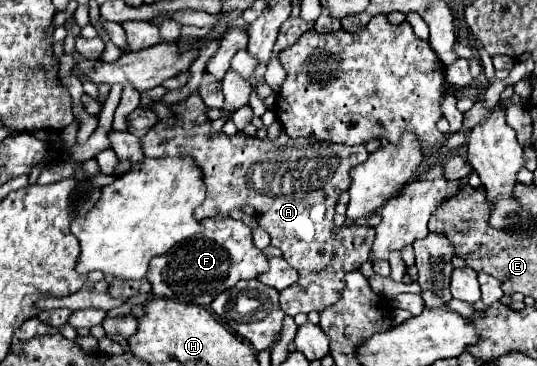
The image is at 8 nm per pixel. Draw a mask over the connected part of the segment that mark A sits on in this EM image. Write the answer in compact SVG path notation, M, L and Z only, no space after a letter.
M195 91L191 96L189 96L185 101L174 104L170 107L170 114L166 114L164 116L164 112L156 112L156 116L158 116L158 122L148 130L148 134L146 136L142 136L140 138L140 146L142 146L142 152L144 152L144 156L152 156L152 158L162 158L162 156L180 156L180 154L190 154L192 158L194 158L194 162L204 170L204 182L206 182L206 188L208 188L208 194L206 194L206 200L204 200L204 204L202 206L198 206L196 208L196 212L194 212L194 216L196 216L196 220L202 220L202 218L208 218L208 216L216 216L218 212L230 212L232 208L242 208L242 206L246 206L246 204L250 204L250 206L254 206L254 208L258 208L258 222L260 222L260 227L262 227L268 234L270 238L272 238L272 246L276 246L276 248L280 248L282 250L282 254L284 254L284 260L292 266L292 268L296 268L298 270L298 286L290 286L290 288L286 288L286 290L282 290L280 292L280 308L288 314L288 316L296 316L298 312L304 312L304 314L308 314L308 312L312 312L312 310L316 310L316 312L322 312L322 308L326 308L326 306L330 306L330 304L334 304L338 298L340 298L340 292L344 290L344 274L346 272L350 272L350 270L358 270L360 266L362 266L362 262L366 262L368 260L368 254L370 254L370 246L372 246L372 242L374 242L374 228L369 226L361 226L357 224L353 224L353 228L336 228L334 226L334 222L332 222L332 216L334 216L334 206L336 206L336 200L338 200L338 196L350 186L350 170L354 168L354 166L358 166L358 164L362 164L366 158L368 158L368 150L364 148L364 146L352 146L352 148L348 148L346 144L332 144L332 142L322 142L322 140L316 140L316 138L290 138L284 130L280 132L280 136L278 136L278 140L272 140L272 138L264 138L264 140L260 140L260 138L252 138L252 136L246 136L246 134L242 134L242 132L238 132L238 134L234 134L234 136L226 136L224 132L214 132L212 130L212 124L210 124L210 118L206 115L207 107L199 96L198 92Z

